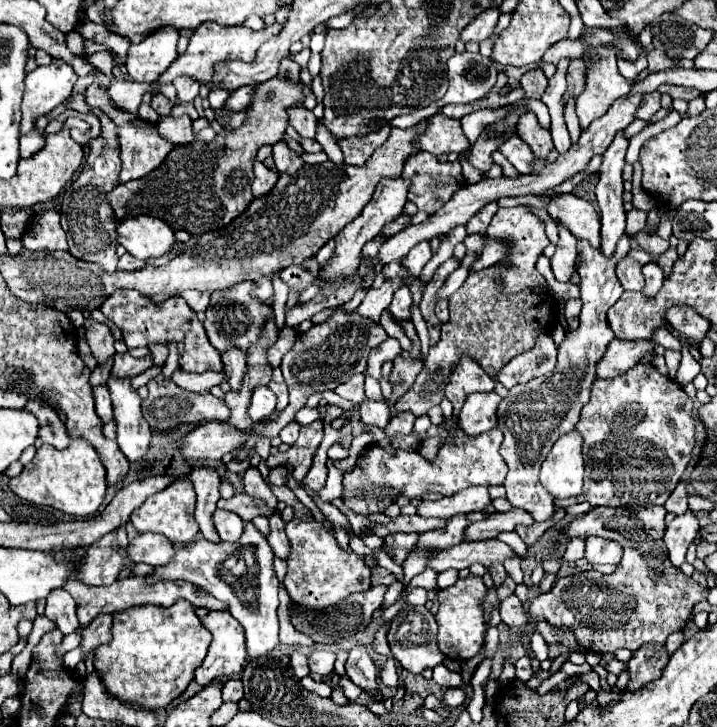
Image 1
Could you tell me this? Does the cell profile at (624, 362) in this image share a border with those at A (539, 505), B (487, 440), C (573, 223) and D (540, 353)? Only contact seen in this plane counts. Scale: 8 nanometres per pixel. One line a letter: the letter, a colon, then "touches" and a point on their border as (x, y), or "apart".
A: touches (600, 357)
B: apart
C: apart
D: apart

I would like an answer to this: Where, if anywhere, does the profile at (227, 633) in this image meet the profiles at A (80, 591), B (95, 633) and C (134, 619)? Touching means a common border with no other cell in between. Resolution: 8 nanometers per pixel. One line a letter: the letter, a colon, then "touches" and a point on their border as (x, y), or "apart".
A: touches (217, 609)
B: apart
C: touches (207, 648)

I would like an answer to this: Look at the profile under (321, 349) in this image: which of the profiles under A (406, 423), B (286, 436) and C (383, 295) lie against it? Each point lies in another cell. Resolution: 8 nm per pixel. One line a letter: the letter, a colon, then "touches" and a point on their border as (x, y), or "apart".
A: apart
B: touches (285, 426)
C: touches (365, 318)

